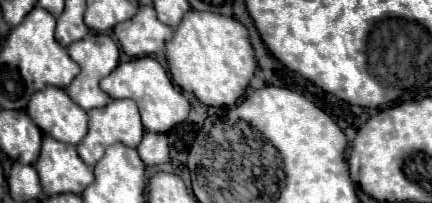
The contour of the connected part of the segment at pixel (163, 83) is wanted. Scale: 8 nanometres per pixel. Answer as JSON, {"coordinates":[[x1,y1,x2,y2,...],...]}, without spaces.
{"coordinates":[[140,57,140,59,132,59,128,63,120,63,110,75,106,75,100,81,100,89,104,89,112,99,124,99,124,97,134,99,140,109,146,131,166,133,174,125,182,123,190,111,188,99,182,95,180,89,174,87,166,69,152,57]]}

